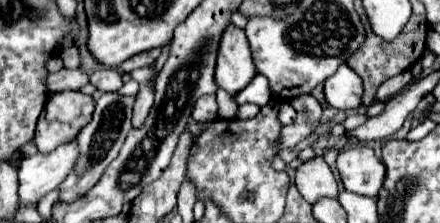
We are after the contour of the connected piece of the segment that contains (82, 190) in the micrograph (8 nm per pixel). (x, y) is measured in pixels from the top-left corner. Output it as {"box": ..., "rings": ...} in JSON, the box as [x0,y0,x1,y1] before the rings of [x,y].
{"box":[59,92,137,202],"rings":[[[109,92],[109,94],[103,94],[97,100],[97,106],[95,106],[95,112],[93,112],[93,120],[79,132],[79,150],[81,150],[79,164],[71,172],[71,176],[67,176],[67,180],[59,186],[59,190],[61,190],[59,200],[73,202],[73,200],[81,198],[83,194],[87,194],[87,190],[91,190],[99,182],[103,170],[119,154],[127,134],[131,132],[131,114],[133,114],[135,98],[137,96],[121,96],[117,92]]]}

